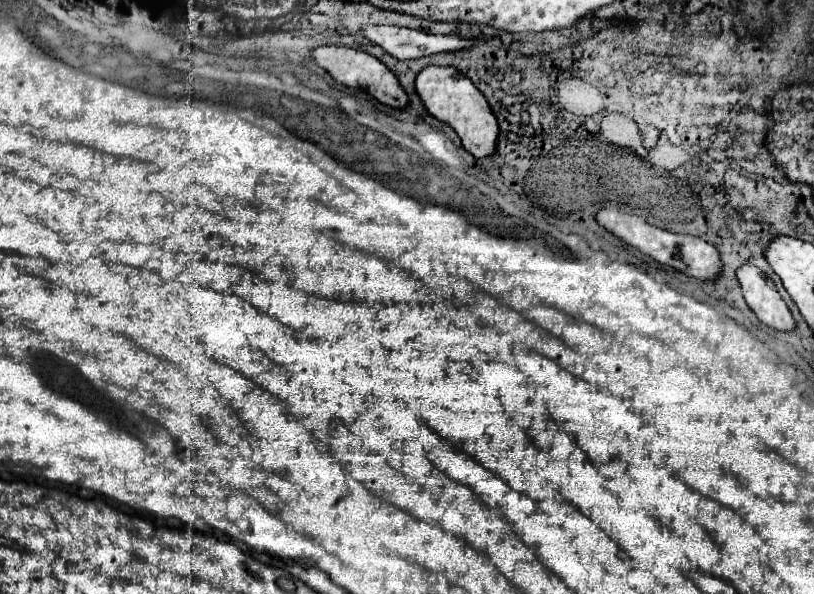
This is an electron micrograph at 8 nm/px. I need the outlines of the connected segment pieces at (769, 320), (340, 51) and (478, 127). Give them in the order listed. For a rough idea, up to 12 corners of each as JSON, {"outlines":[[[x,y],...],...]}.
{"outlines":[[[743,265],[737,279],[747,305],[777,331],[795,327],[775,283]],[[325,45],[313,59],[337,83],[405,107],[397,77],[373,55]],[[425,67],[415,91],[473,157],[491,155],[497,119],[455,67]]]}

